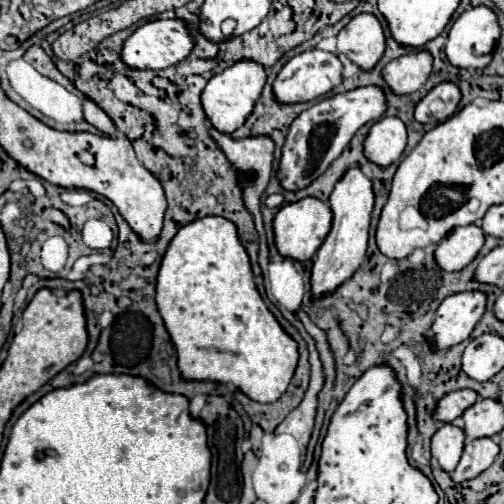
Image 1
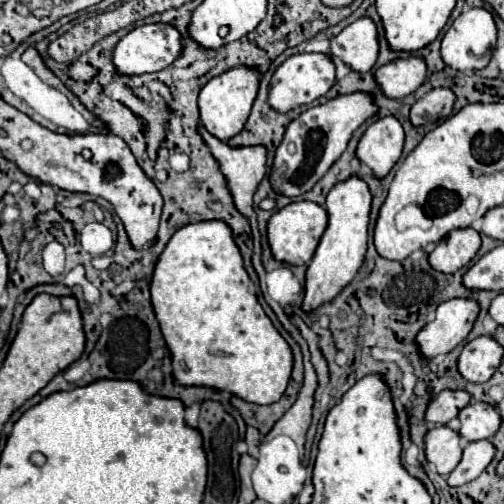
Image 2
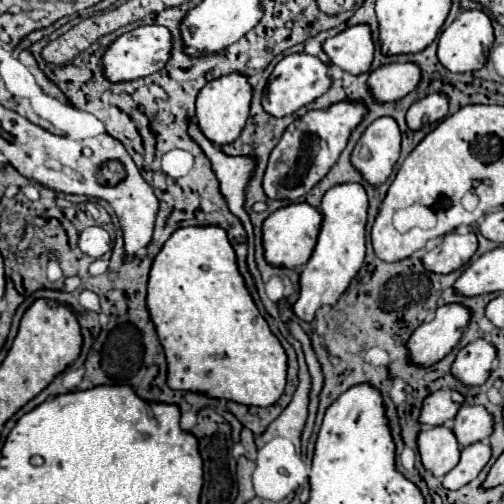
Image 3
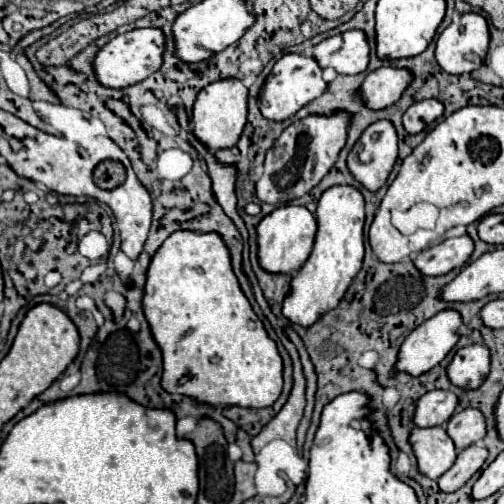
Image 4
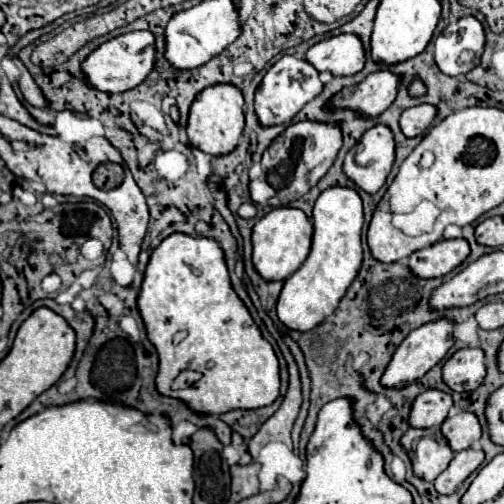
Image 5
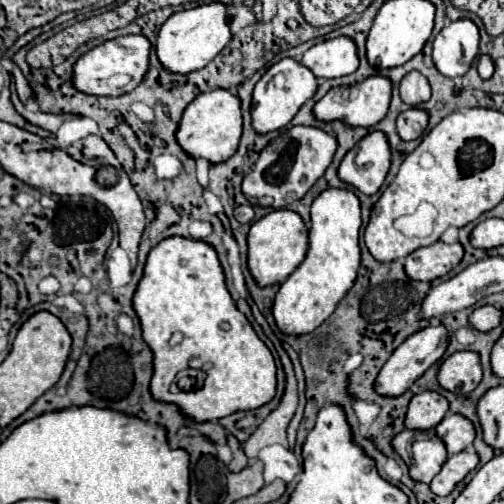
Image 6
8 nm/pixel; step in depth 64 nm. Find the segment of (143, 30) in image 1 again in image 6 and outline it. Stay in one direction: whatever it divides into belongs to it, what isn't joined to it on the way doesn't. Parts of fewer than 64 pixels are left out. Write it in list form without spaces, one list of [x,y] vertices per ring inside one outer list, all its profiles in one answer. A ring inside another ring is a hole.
[[[142,34],[118,36],[114,40],[106,40],[100,46],[86,52],[74,66],[74,84],[82,92],[98,94],[98,96],[120,96],[134,90],[150,66],[150,40]]]

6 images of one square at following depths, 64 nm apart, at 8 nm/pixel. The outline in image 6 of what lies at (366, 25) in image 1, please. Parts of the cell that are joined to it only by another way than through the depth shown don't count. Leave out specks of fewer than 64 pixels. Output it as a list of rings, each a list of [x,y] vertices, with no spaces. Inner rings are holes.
[[[338,36],[314,44],[308,52],[304,52],[302,64],[308,66],[318,78],[340,78],[356,72],[360,58],[354,40],[348,36]]]

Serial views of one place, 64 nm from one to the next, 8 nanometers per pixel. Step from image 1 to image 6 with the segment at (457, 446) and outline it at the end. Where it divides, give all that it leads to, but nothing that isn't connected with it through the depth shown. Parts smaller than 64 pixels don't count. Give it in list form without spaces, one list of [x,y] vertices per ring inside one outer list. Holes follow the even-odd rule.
[[[404,430],[392,446],[408,464],[412,480],[418,482],[430,484],[448,460],[448,450],[434,430]]]

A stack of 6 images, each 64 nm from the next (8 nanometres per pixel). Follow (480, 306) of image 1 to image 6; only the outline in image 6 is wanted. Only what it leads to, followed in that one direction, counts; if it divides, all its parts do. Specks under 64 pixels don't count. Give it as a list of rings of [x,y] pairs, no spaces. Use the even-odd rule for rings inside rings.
[[[444,324],[428,326],[428,328],[418,330],[412,336],[408,336],[394,350],[394,354],[388,358],[388,362],[380,370],[380,374],[376,378],[376,390],[378,390],[378,394],[400,396],[402,392],[406,392],[416,382],[416,378],[420,378],[430,366],[434,366],[444,356],[446,348],[448,348],[448,342],[450,342],[450,332],[448,332],[448,328]]]

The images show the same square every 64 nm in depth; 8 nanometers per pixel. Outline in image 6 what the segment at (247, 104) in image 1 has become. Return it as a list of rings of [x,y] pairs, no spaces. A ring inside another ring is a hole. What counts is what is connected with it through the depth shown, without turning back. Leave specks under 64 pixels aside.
[[[216,88],[210,92],[202,92],[196,100],[184,110],[180,120],[176,138],[178,144],[194,158],[206,158],[210,164],[224,162],[232,156],[238,148],[238,140],[242,134],[242,112],[240,112],[240,98],[224,88]]]

